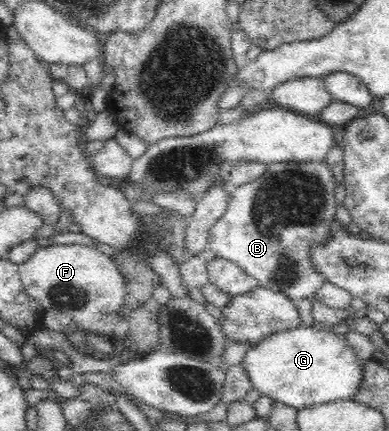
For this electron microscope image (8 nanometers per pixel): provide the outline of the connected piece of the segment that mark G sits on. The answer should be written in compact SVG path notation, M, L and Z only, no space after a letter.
M300 326L251 344L249 352L245 354L243 362L239 365L245 367L253 388L257 389L261 396L271 397L273 401L279 401L297 410L325 402L335 402L335 400L353 400L353 396L359 392L363 382L363 362L347 344L345 337L312 327Z

